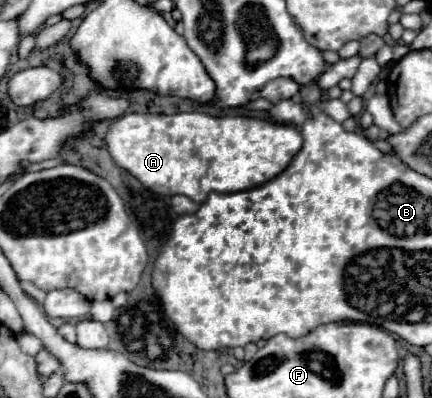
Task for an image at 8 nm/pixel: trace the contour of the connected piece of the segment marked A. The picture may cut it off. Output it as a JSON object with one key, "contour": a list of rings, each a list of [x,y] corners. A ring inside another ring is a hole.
{"contour":[[[129,112],[115,118],[105,134],[105,146],[117,166],[131,172],[145,188],[155,194],[189,196],[201,204],[209,192],[241,192],[275,178],[289,166],[293,156],[301,150],[301,134],[291,124],[269,122],[253,116],[211,116],[205,112],[177,112],[177,114],[139,114]]]}

